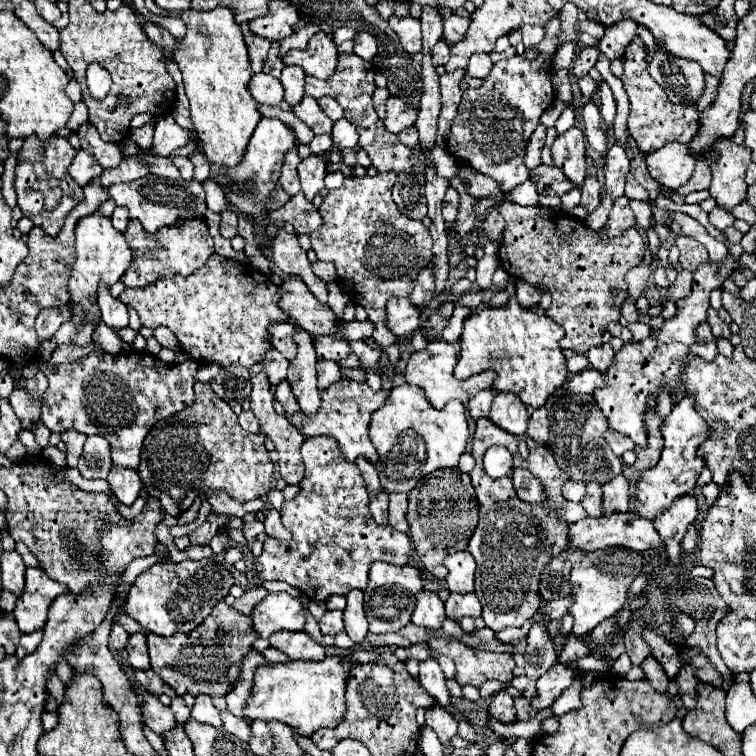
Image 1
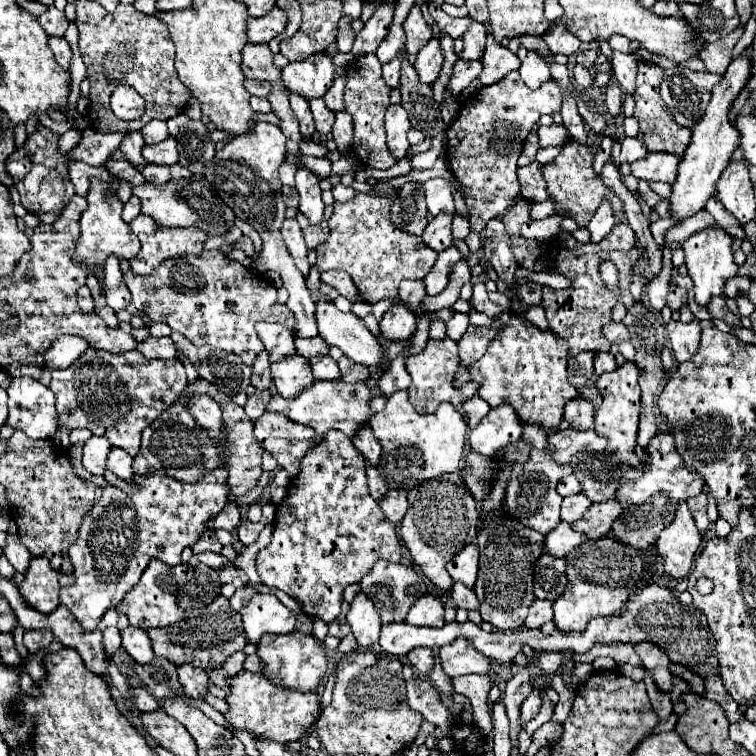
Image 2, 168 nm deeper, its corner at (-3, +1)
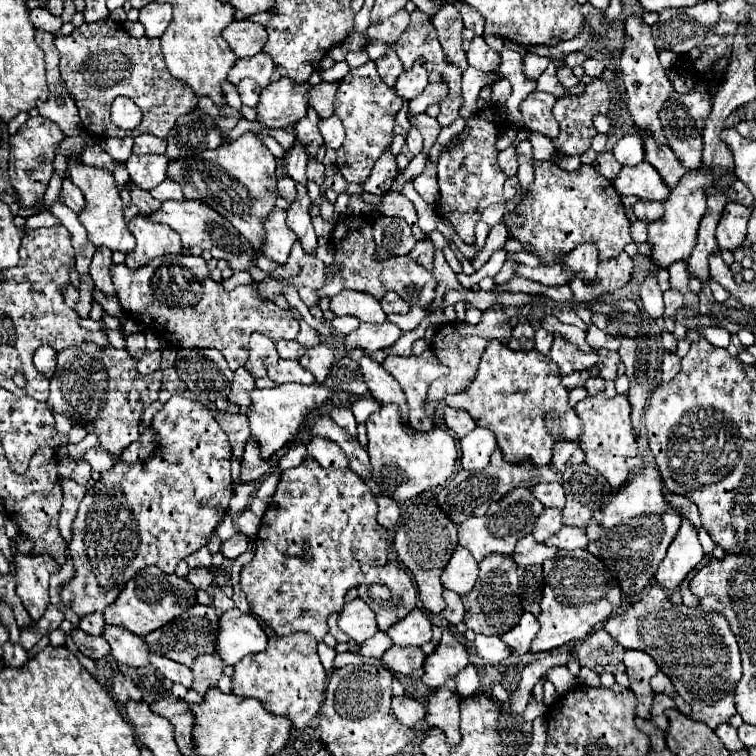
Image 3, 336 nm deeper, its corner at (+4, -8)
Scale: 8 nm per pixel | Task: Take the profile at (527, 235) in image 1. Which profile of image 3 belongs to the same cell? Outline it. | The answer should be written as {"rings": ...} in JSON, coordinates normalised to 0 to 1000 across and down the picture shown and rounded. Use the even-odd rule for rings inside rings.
{"rings":[[[733,444],[728,474],[738,481],[738,492],[743,497],[767,492],[767,489],[778,489],[778,487],[788,484],[788,479],[791,479],[788,468],[772,468],[759,455],[743,450],[741,444]]]}

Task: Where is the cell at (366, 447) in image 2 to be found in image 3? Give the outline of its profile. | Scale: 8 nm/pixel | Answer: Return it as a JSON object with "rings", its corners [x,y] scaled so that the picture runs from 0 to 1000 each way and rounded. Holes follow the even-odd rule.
{"rings":[[[455,534],[439,537],[437,550],[439,550],[439,556],[442,556],[447,563],[458,566],[466,577],[471,577],[471,556],[468,556],[468,548],[466,548],[466,542],[463,542],[460,537],[455,537]]]}

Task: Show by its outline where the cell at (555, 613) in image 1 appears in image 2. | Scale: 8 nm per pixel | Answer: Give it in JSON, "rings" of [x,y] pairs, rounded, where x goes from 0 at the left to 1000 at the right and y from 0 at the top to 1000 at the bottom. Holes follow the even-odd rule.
{"rings":[[[708,792],[705,800],[700,803],[700,813],[697,813],[694,829],[710,832],[710,829],[716,829],[724,821],[731,821],[731,795]]]}

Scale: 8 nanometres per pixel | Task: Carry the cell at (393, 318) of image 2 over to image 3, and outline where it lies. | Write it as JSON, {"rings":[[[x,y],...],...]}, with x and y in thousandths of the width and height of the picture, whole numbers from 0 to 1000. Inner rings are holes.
{"rings":[[[505,426],[505,429],[476,429],[468,439],[463,439],[455,447],[455,460],[458,463],[481,463],[481,466],[495,466],[503,460],[516,460],[526,447],[529,437],[519,426]]]}

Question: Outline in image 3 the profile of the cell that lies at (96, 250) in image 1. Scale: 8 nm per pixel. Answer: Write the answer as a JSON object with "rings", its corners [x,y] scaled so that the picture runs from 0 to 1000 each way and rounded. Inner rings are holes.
{"rings":[[[98,209],[90,212],[90,230],[93,230],[93,238],[108,251],[114,262],[114,275],[106,280],[103,288],[116,304],[116,315],[122,317],[122,323],[143,325],[146,331],[159,331],[169,336],[177,328],[177,312],[169,304],[169,294],[164,291],[164,283],[161,283],[161,265],[151,241],[151,230],[138,222],[114,220]]]}

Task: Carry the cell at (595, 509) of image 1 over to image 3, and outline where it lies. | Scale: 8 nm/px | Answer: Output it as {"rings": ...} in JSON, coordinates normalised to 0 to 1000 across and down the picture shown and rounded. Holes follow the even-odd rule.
{"rings":[[[722,672],[709,688],[704,709],[709,712],[709,717],[720,717],[741,698],[743,698],[743,677],[738,672]]]}

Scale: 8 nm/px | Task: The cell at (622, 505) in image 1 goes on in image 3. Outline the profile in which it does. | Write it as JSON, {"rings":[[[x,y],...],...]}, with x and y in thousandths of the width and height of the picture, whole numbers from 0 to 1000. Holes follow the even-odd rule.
{"rings":[[[743,696],[733,709],[728,709],[722,717],[722,722],[730,722],[735,728],[762,728],[762,725],[772,725],[778,720],[778,712],[772,712],[772,701],[770,698],[759,698],[759,696]]]}

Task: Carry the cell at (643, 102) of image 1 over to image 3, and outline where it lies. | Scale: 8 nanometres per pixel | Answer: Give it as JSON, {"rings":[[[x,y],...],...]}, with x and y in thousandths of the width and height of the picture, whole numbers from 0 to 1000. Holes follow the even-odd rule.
{"rings":[[[849,177],[852,188],[854,188],[854,214],[860,214],[870,230],[876,233],[878,243],[889,251],[897,246],[897,241],[902,238],[902,233],[907,230],[905,220],[899,220],[899,214],[894,212],[894,206],[889,204],[889,198],[884,193],[873,193],[868,190],[865,183]]]}

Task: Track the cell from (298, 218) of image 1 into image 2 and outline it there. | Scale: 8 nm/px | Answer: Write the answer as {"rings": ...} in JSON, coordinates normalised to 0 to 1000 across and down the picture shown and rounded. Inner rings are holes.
{"rings":[[[393,279],[393,292],[396,292],[398,303],[401,303],[401,311],[403,311],[403,319],[406,319],[406,327],[409,329],[417,329],[422,321],[427,321],[433,316],[435,298],[433,298],[430,290],[425,295],[419,295],[419,298],[411,298],[406,292],[406,287],[398,279]]]}

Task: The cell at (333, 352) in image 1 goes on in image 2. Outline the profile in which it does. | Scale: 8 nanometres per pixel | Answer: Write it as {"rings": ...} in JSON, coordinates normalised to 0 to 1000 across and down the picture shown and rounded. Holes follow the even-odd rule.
{"rings":[[[422,443],[411,446],[411,448],[396,448],[396,451],[390,451],[390,456],[393,456],[393,467],[406,475],[435,470],[435,456]]]}

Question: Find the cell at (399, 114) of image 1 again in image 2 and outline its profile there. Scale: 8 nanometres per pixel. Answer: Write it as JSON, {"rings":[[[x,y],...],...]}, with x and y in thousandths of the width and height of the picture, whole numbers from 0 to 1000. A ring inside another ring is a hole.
{"rings":[[[512,142],[509,149],[509,173],[512,173],[512,192],[525,205],[525,210],[533,210],[541,200],[538,189],[538,173],[544,171],[538,147],[533,142]]]}

